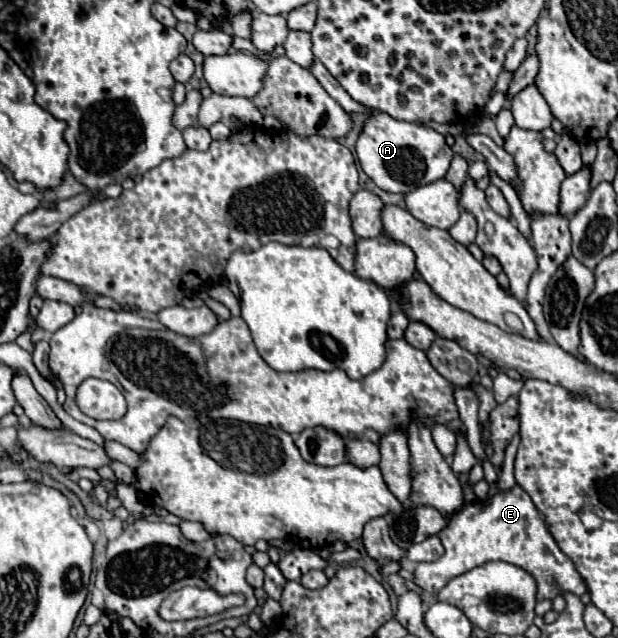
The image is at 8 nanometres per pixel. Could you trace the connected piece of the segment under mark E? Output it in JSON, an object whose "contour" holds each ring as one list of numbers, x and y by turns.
{"contour":[[519,485,507,493,497,493,489,501,465,505,449,517,449,525,443,533,439,533,439,539,445,547,443,557,431,563,419,563,415,569,415,583,435,595,451,579,489,561,505,561,533,575,537,581,537,601,553,599,561,593,561,589,575,595,583,595,587,591,587,585,577,573,573,561,557,547,531,497,523,493]]}

